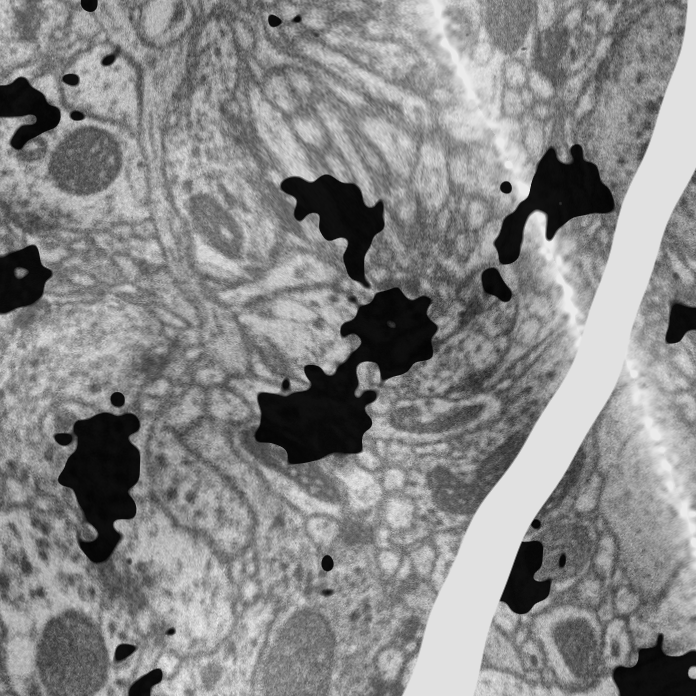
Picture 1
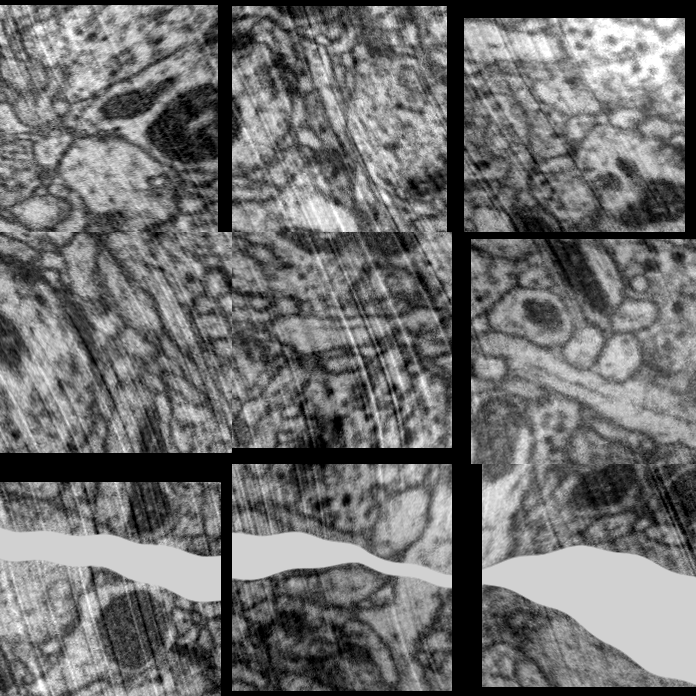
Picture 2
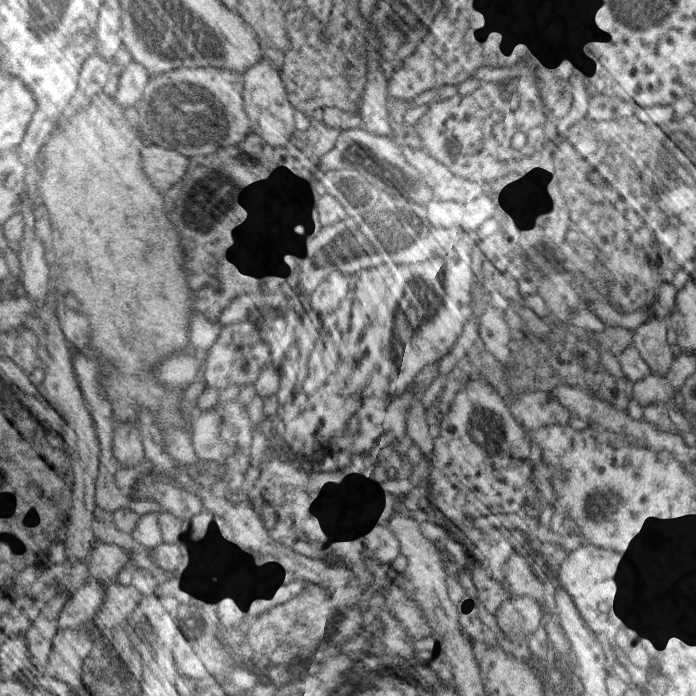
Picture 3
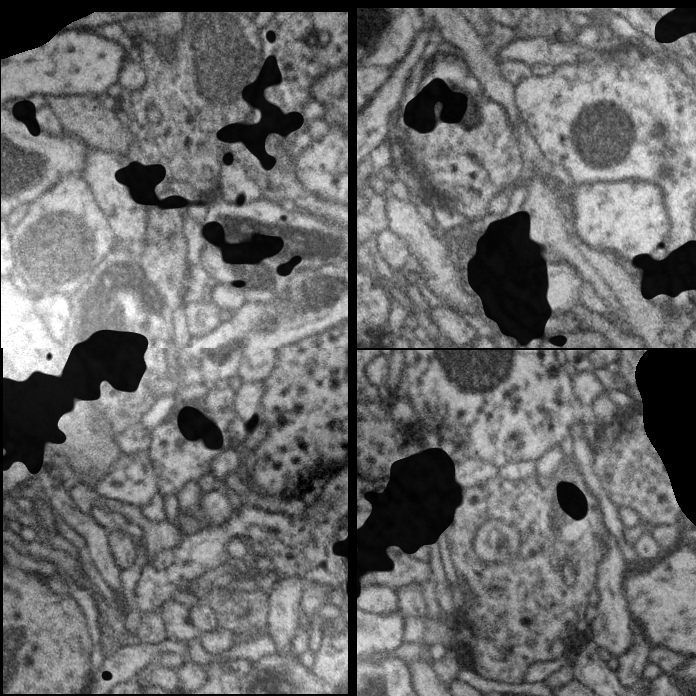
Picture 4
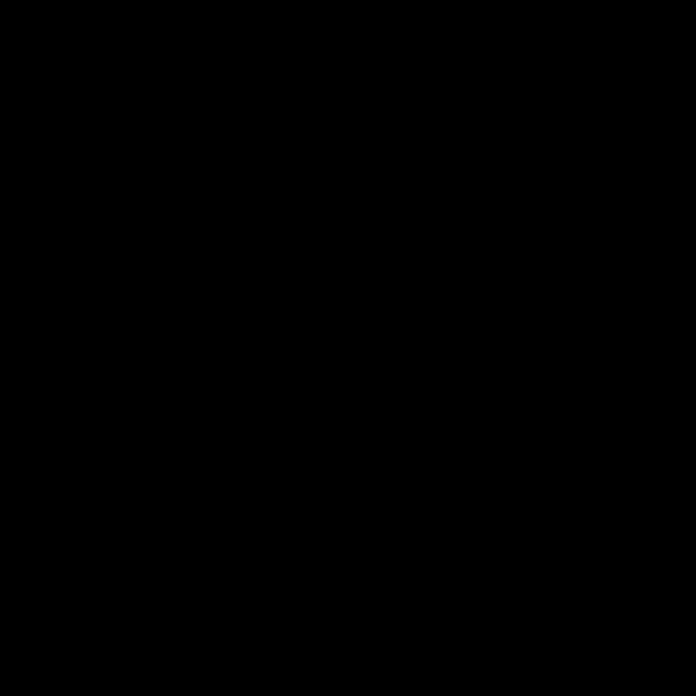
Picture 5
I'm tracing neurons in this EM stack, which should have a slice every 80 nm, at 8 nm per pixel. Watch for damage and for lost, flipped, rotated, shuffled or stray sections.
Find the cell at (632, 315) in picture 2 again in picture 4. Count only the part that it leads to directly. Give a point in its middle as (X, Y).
(237, 186)

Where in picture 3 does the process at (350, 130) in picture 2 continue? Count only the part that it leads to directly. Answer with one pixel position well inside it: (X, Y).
(666, 183)

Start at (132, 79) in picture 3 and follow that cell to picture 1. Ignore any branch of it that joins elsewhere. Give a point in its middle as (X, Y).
(604, 562)

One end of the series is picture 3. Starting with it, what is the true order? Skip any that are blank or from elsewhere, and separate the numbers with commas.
3, 4, 1, 2

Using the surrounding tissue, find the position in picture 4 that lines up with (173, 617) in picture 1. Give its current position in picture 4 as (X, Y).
(378, 418)

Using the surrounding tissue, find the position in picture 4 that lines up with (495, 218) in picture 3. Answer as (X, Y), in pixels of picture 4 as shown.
(418, 614)

